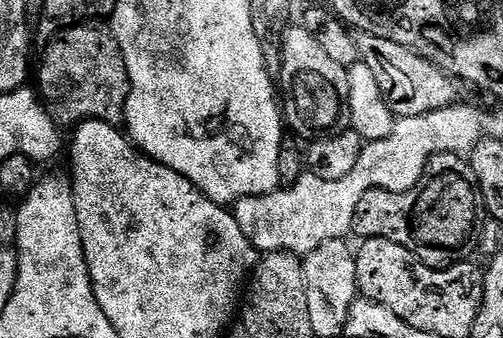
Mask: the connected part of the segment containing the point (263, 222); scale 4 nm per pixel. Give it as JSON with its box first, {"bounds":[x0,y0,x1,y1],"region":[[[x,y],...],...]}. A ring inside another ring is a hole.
{"bounds":[234,102,484,258],"region":[[[467,102],[452,104],[430,114],[405,116],[393,123],[389,136],[361,147],[358,162],[354,162],[354,170],[350,170],[346,178],[327,180],[303,174],[293,185],[279,187],[265,196],[247,196],[236,201],[234,215],[238,226],[242,226],[242,234],[246,234],[257,253],[293,252],[303,258],[318,250],[322,242],[344,240],[352,232],[354,210],[370,190],[410,190],[427,173],[430,158],[443,152],[464,156],[471,153],[484,135],[484,120],[479,110],[471,108]]]}

